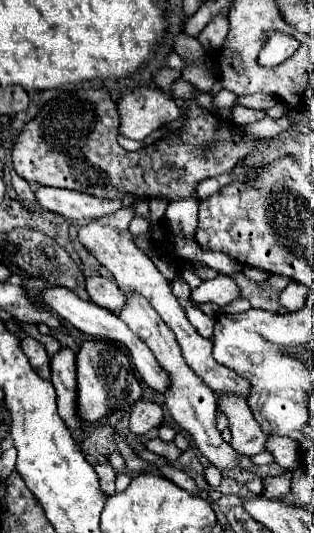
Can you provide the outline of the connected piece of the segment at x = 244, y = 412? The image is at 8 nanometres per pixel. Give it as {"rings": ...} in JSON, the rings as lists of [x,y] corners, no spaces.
{"rings":[[[216,392],[216,406],[218,406],[218,412],[222,412],[228,418],[228,428],[232,432],[230,446],[238,454],[254,456],[264,452],[268,434],[264,434],[258,422],[254,422],[250,408],[240,394]]]}

